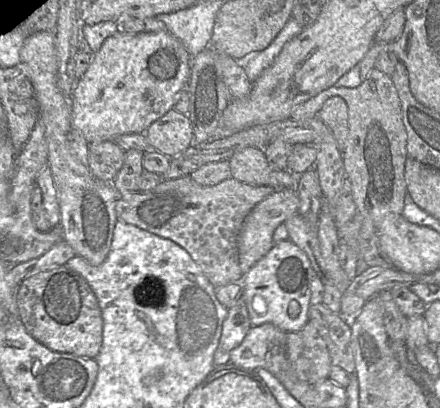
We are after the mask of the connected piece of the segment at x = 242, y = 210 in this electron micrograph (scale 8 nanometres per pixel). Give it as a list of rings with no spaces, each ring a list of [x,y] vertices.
[[[185,176],[164,180],[148,192],[119,196],[115,210],[118,220],[169,239],[185,249],[216,288],[241,283],[244,274],[239,264],[238,236],[243,221],[259,202],[275,191],[273,186],[255,186],[234,178],[205,187]]]

